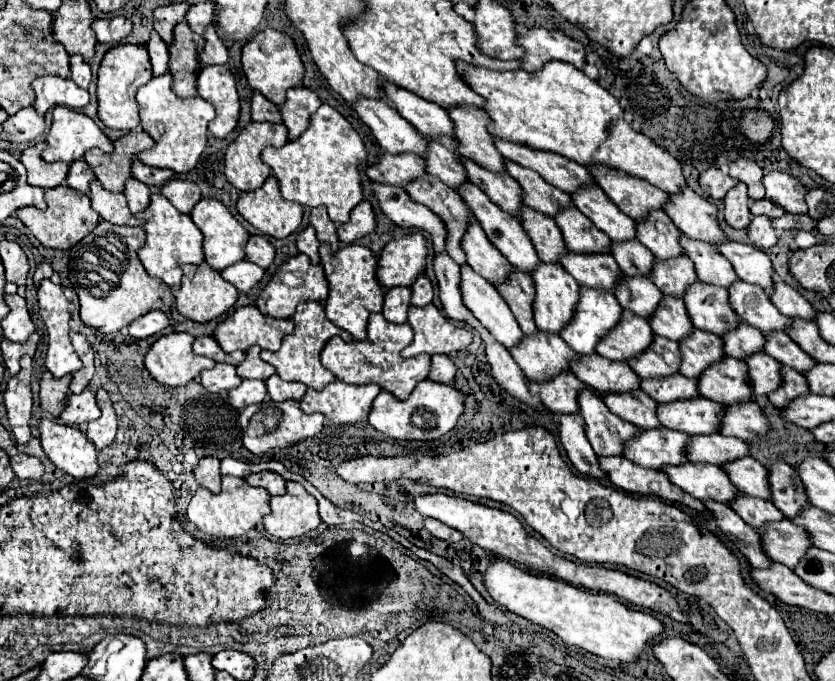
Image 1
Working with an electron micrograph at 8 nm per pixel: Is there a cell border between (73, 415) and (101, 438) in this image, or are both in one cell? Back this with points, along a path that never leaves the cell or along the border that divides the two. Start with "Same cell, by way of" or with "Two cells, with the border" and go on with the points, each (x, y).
Two cells, with the border (88, 423), (97, 420), (101, 416), (101, 410), (100, 408), (98, 408), (95, 399), (95, 391)

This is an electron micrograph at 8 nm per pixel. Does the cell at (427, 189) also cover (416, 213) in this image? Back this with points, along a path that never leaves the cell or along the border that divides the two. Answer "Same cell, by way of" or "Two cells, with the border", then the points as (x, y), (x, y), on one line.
Two cells, with the border (403, 187), (406, 194), (414, 202), (423, 204), (444, 221), (446, 229), (445, 251)

